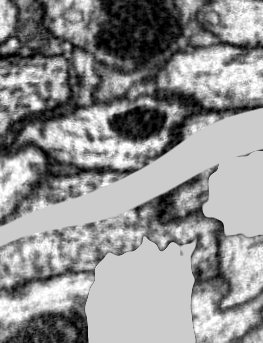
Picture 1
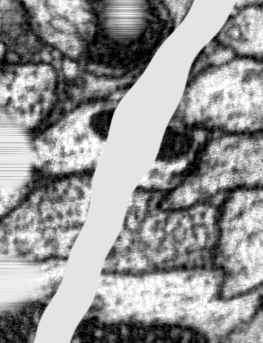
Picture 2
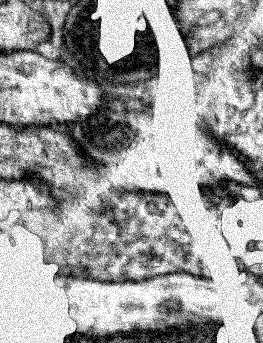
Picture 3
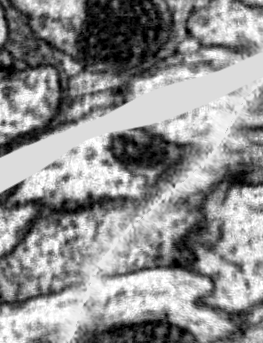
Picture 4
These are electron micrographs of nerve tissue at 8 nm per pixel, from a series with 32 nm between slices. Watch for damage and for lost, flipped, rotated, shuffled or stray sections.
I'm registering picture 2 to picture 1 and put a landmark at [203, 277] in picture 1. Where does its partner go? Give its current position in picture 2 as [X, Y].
[206, 261]

